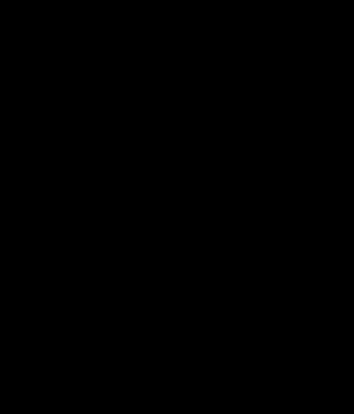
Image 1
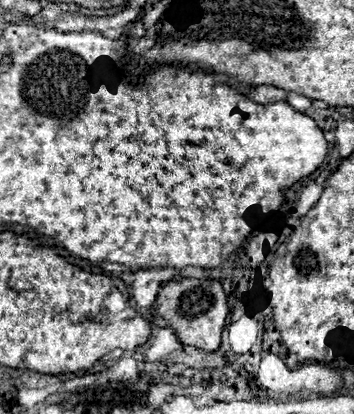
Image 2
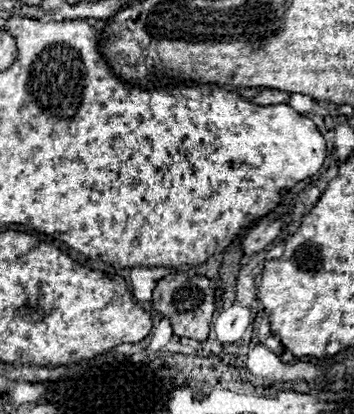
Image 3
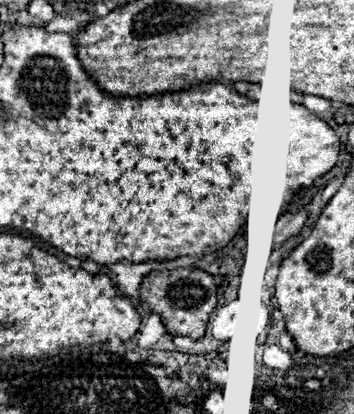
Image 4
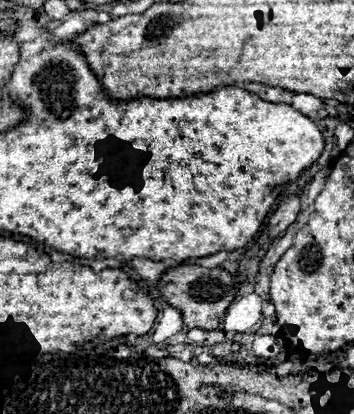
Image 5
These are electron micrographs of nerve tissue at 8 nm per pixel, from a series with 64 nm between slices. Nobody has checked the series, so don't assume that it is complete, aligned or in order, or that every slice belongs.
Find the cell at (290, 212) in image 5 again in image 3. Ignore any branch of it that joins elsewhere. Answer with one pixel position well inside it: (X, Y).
(257, 240)

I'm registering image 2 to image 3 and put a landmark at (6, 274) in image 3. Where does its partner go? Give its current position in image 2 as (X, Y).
(4, 279)

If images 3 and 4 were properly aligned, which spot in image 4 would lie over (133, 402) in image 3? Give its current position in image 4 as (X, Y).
(120, 406)

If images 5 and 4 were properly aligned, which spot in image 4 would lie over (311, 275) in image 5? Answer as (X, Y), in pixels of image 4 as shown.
(321, 275)

